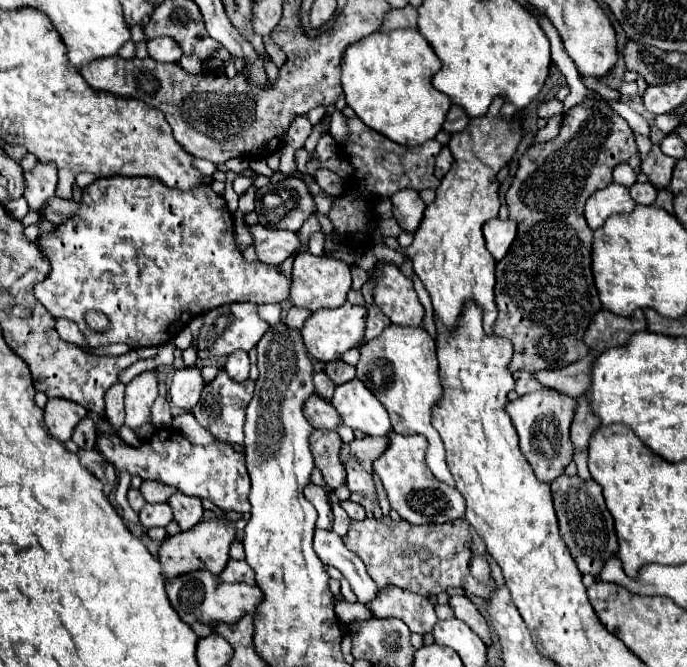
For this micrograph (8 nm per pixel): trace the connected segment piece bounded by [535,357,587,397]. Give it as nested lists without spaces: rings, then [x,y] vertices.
[[[587,357],[579,359],[563,369],[553,369],[553,371],[539,371],[535,373],[539,383],[545,387],[563,391],[571,397],[579,397],[587,391]]]

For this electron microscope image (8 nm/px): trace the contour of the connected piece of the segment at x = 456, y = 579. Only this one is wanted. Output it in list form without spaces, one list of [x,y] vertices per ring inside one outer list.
[[[369,517],[363,521],[351,521],[349,531],[343,537],[347,549],[351,549],[365,563],[367,573],[379,589],[395,585],[417,595],[439,595],[449,587],[461,587],[467,593],[489,599],[495,591],[493,585],[479,583],[471,571],[471,535],[469,525],[463,519],[449,523],[429,523],[429,525],[411,525],[405,519],[393,521],[389,517]]]

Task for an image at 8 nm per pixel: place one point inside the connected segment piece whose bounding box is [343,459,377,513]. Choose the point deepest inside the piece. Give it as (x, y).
(358, 479)

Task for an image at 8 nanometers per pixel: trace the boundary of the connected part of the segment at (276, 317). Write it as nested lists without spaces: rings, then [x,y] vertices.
[[[279,303],[259,305],[259,315],[263,315],[263,319],[269,321],[269,327],[275,327],[281,321],[281,305]]]

